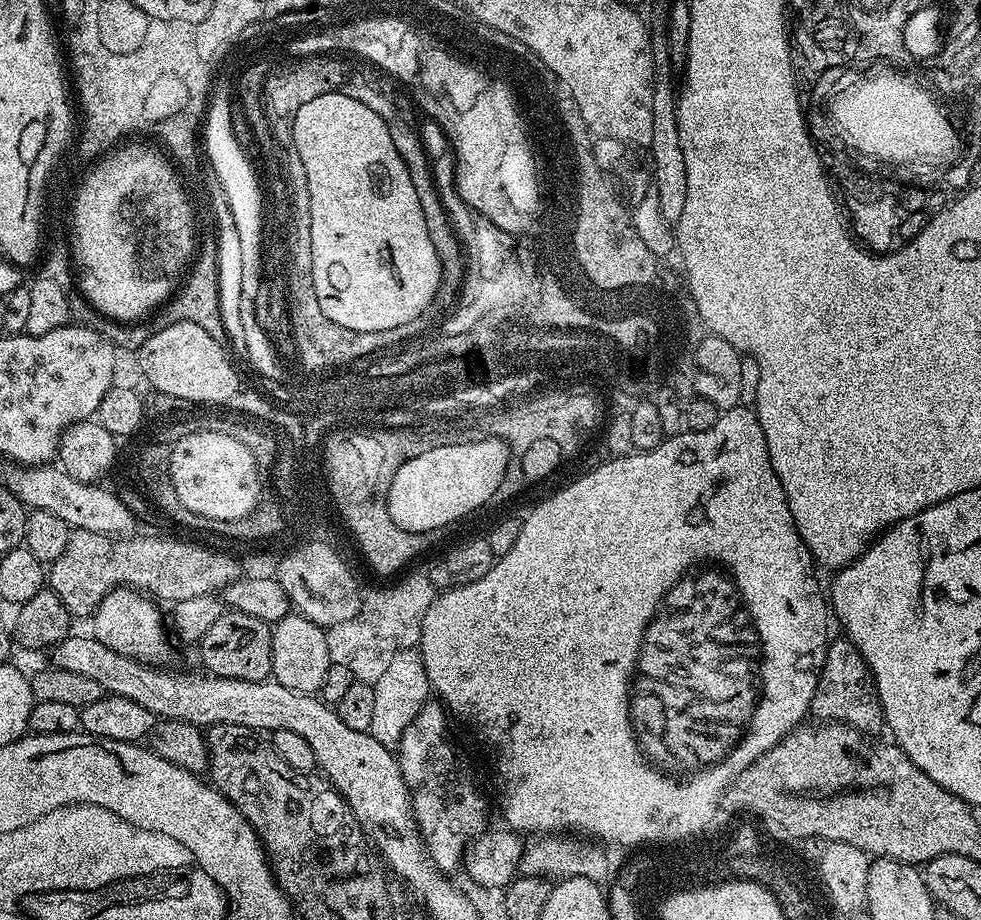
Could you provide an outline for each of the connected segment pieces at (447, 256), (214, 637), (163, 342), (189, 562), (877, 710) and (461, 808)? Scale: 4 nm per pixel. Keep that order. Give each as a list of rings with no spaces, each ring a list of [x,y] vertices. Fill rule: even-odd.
[[[379,75],[376,76],[366,76],[362,80],[356,78],[353,82],[350,82],[351,80],[345,81],[342,90],[348,97],[354,98],[355,101],[362,102],[364,106],[368,106],[370,110],[378,114],[378,116],[386,122],[387,129],[390,130],[390,138],[393,139],[394,148],[398,150],[399,156],[406,162],[407,170],[410,171],[410,180],[414,185],[414,190],[417,191],[417,197],[421,203],[426,230],[429,231],[431,241],[441,260],[441,282],[439,290],[436,292],[436,296],[433,300],[433,309],[435,311],[442,310],[441,312],[444,312],[455,303],[463,279],[464,262],[460,251],[460,243],[449,223],[444,204],[441,202],[441,198],[437,193],[430,161],[424,152],[424,144],[421,143],[419,139],[417,125],[415,123],[413,125],[407,124],[402,114],[402,108],[398,105],[395,96],[388,86],[389,81],[381,78]]]
[[[226,610],[218,618],[218,622],[214,622],[214,626],[210,626],[210,630],[206,630],[206,634],[198,641],[198,649],[200,648],[200,660],[203,671],[205,673],[221,676],[222,678],[234,678],[242,682],[258,682],[259,680],[267,680],[272,674],[272,630],[269,624],[258,618],[250,618],[250,614],[242,614]]]
[[[176,320],[165,328],[154,331],[140,348],[138,359],[144,376],[157,388],[157,393],[175,392],[179,396],[196,397],[202,400],[220,400],[229,396],[233,386],[242,382],[236,368],[224,353],[224,344],[210,338],[202,326],[194,322]]]
[[[81,528],[72,531],[70,542],[66,546],[66,554],[62,554],[62,558],[54,561],[46,572],[47,587],[60,597],[72,618],[91,617],[102,602],[102,598],[106,598],[115,588],[127,586],[135,588],[157,601],[175,602],[219,593],[226,586],[230,586],[230,582],[239,580],[242,575],[235,555],[227,556],[224,552],[215,552],[212,548],[191,544],[188,540],[167,540],[164,536],[140,536],[137,540],[128,539],[132,538],[117,538],[106,532],[82,530]]]
[[[847,638],[833,639],[828,646],[828,653],[818,678],[816,693],[812,699],[811,715],[817,716],[820,722],[848,724],[865,734],[876,734],[879,728],[885,727],[882,702],[878,698],[876,683],[868,663],[862,654]]]
[[[428,702],[421,712],[414,718],[400,738],[398,745],[398,759],[402,778],[412,795],[412,812],[416,815],[416,824],[420,828],[420,836],[424,840],[424,849],[439,872],[452,874],[464,863],[464,851],[468,845],[481,836],[489,827],[488,800],[480,789],[480,780],[474,769],[468,765],[468,760],[462,753],[456,752],[456,744],[448,733],[449,713],[443,704]]]

